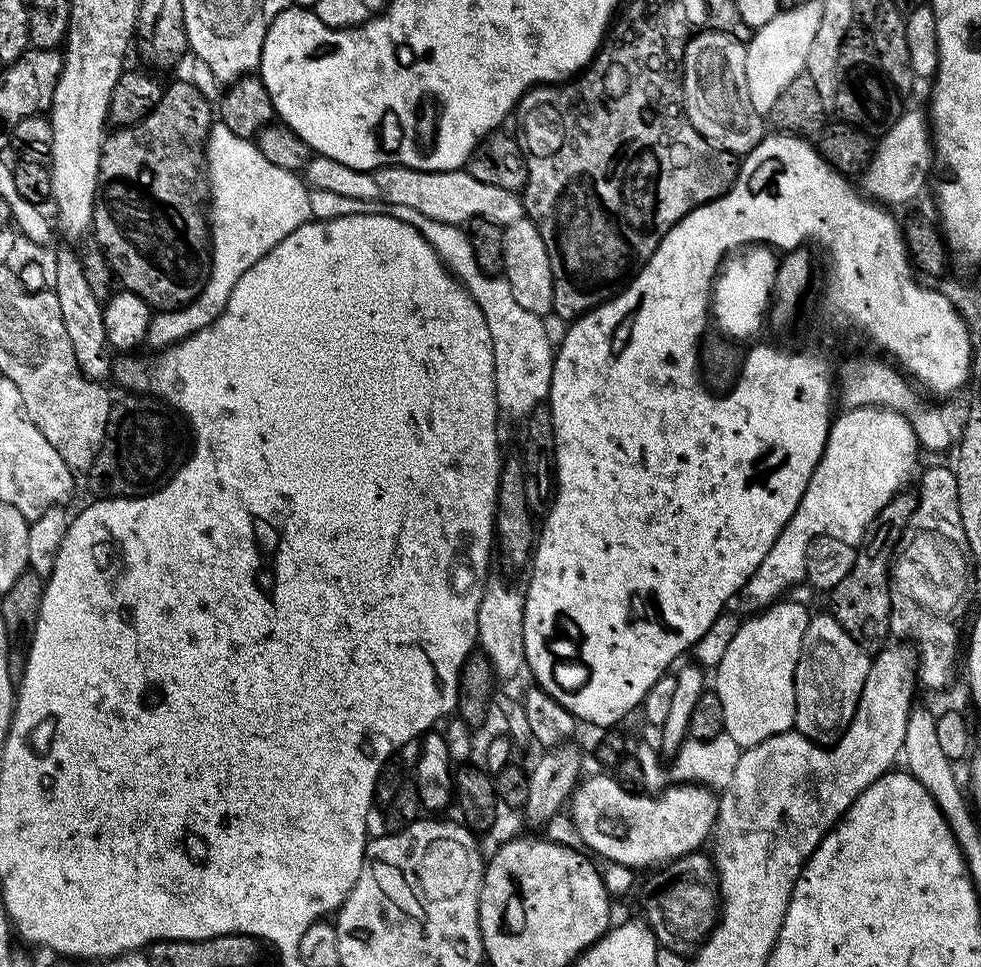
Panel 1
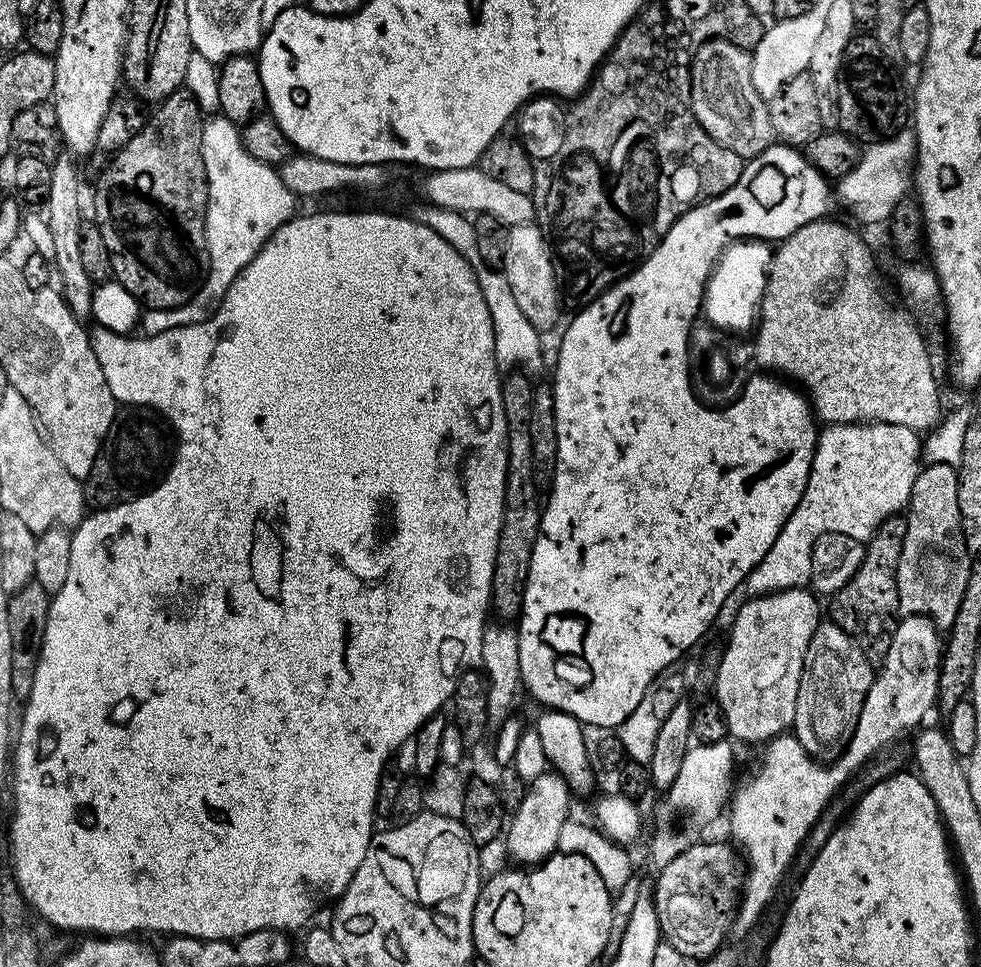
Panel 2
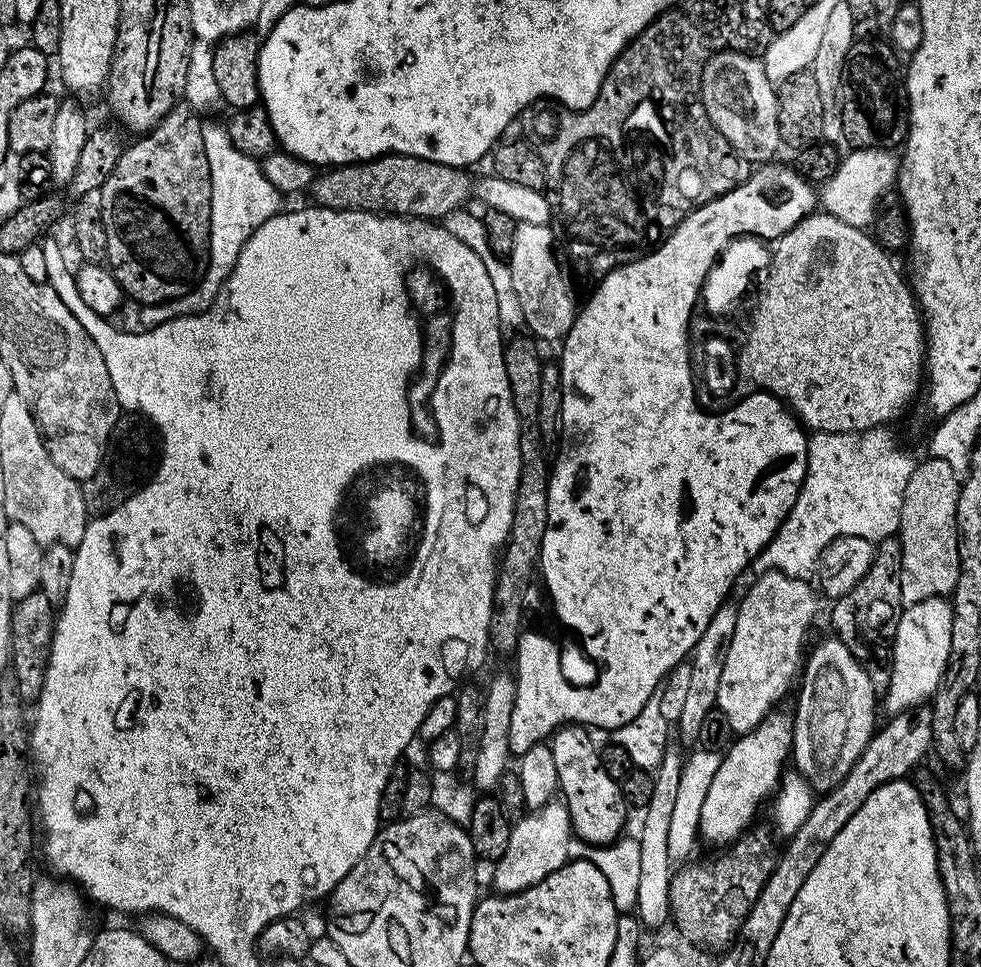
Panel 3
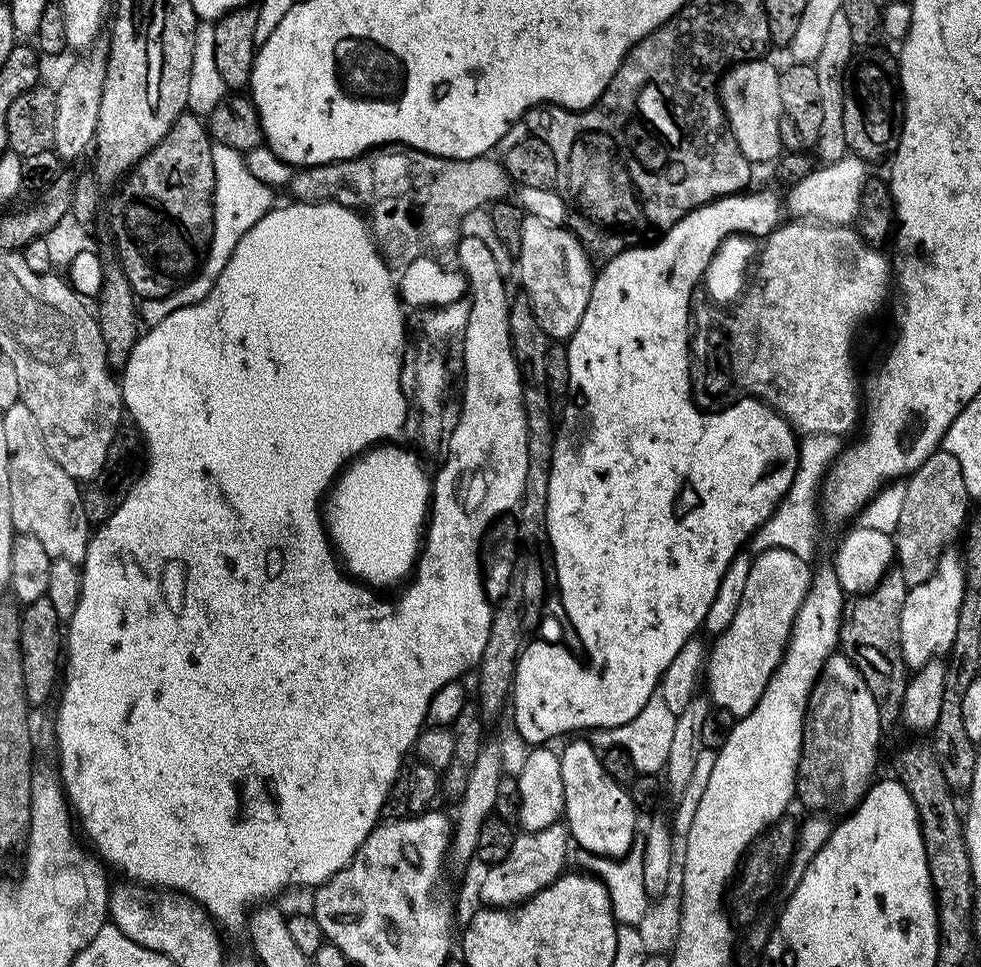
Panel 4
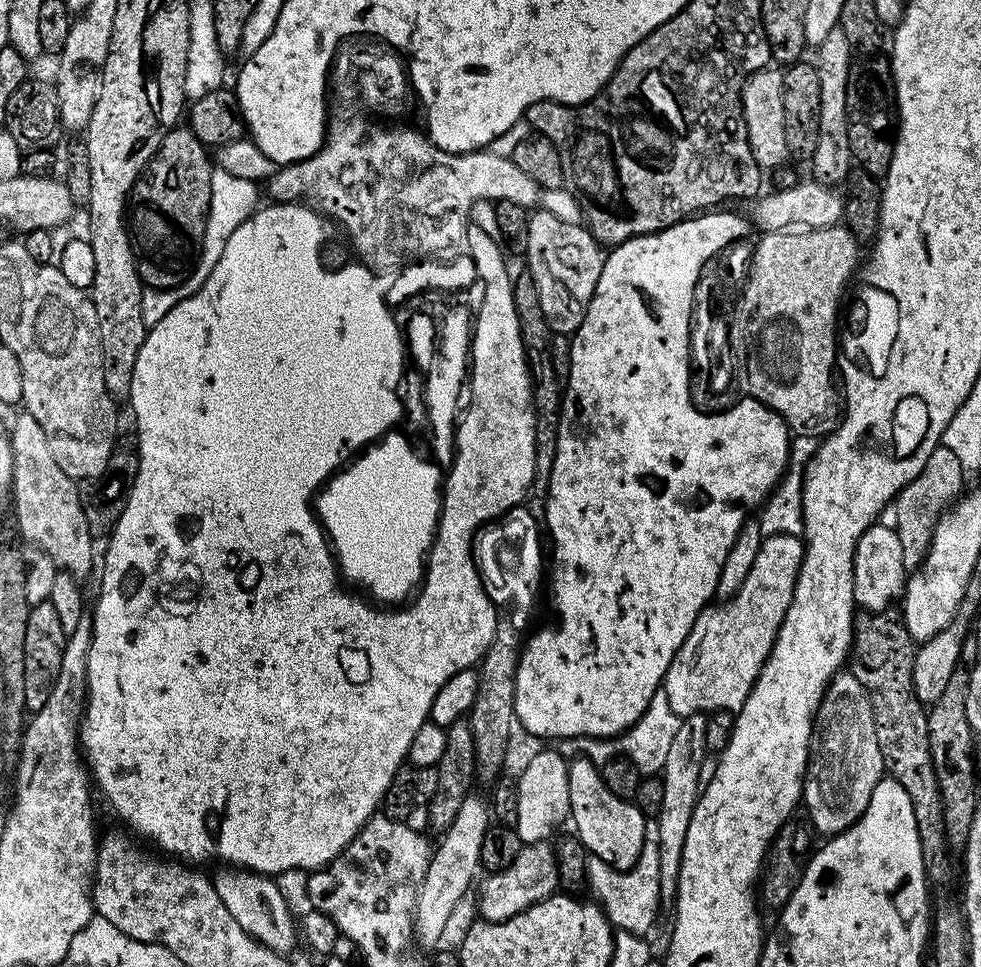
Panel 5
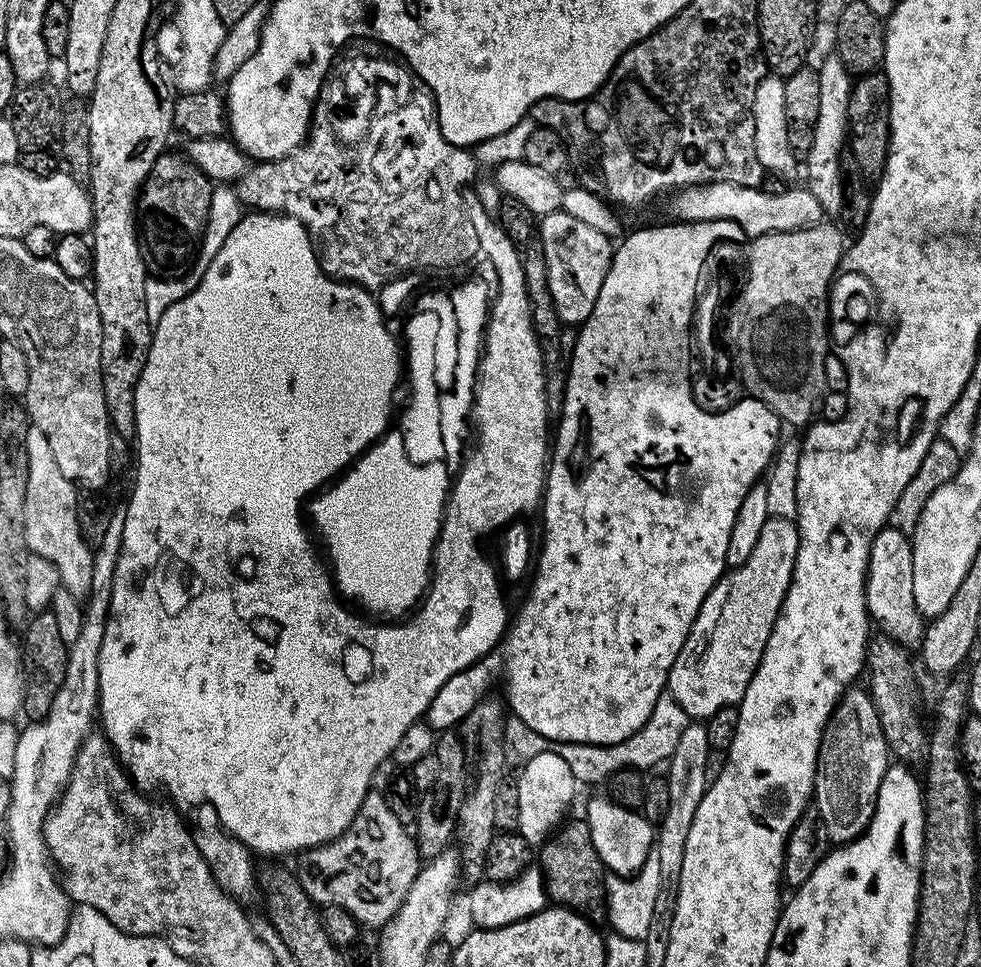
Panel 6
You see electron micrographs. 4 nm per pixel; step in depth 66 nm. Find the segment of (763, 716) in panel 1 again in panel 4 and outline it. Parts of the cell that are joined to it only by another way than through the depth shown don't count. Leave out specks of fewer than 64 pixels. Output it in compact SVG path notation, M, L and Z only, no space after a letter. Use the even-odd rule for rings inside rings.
M765 548L752 561L750 578L746 578L746 590L742 593L742 606L738 606L738 614L734 614L734 622L724 632L715 637L716 645L712 648L712 657L708 660L707 695L717 709L724 709L732 718L750 714L762 692L770 682L774 670L782 662L788 640L792 637L792 627L796 621L798 610L812 588L813 569L809 563L790 554L790 550L781 548Z

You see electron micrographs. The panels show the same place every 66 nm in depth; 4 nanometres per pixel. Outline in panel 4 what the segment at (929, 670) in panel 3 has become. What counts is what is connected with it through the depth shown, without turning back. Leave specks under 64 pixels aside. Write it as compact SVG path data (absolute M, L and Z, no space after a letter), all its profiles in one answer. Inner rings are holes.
M951 554L941 556L936 573L921 584L913 584L902 606L900 649L909 669L926 666L934 659L943 657L952 649L954 634L958 631L958 610L962 610L964 597L965 561Z

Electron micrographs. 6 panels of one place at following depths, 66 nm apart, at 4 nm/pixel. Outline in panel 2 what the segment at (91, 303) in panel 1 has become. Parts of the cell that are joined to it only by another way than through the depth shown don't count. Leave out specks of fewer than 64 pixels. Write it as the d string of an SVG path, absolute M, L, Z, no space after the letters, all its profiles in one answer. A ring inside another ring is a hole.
M57 159L52 167L50 194L46 201L46 219L53 235L55 258L52 261L57 277L60 276L60 292L68 304L68 308L77 319L84 320L91 315L91 296L94 282L83 269L82 258L79 255L80 226L80 184L76 178L76 168L68 160Z

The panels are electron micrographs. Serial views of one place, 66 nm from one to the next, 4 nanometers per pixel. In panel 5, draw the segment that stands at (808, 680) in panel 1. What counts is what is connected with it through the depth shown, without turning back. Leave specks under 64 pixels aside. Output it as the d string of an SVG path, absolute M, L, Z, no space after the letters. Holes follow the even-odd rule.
M850 670L832 677L812 721L812 738L808 742L808 769L804 775L803 807L821 837L831 838L845 832L862 818L870 806L874 786L885 779L886 765L878 750L878 734L874 734L874 710L870 698Z

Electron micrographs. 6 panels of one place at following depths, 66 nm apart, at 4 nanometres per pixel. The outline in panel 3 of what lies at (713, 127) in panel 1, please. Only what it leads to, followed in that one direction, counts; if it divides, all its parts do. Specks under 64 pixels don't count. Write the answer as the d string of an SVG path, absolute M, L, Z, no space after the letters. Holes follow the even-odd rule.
M727 50L712 53L702 70L700 100L712 125L749 165L769 163L775 157L772 155L782 148L776 88L755 55Z

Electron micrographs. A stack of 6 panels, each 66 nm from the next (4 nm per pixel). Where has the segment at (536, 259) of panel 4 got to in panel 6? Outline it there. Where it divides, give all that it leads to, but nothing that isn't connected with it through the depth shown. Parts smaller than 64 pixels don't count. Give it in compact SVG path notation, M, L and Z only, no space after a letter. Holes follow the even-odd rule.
M559 210L539 217L538 242L546 258L550 296L554 298L554 310L558 312L561 325L584 324L594 310L594 302L598 302L598 290L602 290L602 282L606 282L606 274L612 265L613 241L606 234L602 234L602 230L594 230L594 226L586 226L586 222L578 222L574 214L566 214L563 210Z

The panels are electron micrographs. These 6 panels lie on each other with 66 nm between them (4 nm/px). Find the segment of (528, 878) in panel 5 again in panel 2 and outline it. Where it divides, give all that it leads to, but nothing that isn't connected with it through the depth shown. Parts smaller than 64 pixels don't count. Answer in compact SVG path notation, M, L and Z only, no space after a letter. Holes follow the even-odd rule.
M555 770L544 771L536 780L531 781L528 793L522 798L522 806L511 813L506 824L508 855L517 865L539 864L557 851L562 824L570 819L568 803L571 800L574 800L574 796L569 791L567 782Z

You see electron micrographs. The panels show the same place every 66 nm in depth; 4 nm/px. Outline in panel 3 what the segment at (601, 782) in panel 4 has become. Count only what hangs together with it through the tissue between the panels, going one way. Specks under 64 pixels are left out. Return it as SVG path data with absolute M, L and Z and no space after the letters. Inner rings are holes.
M564 725L557 729L550 738L549 747L554 758L556 776L561 799L567 806L571 816L573 833L589 845L603 846L615 842L623 833L623 826L628 813L628 803L619 783L610 778L602 764L599 747L594 746L592 735L583 725Z

